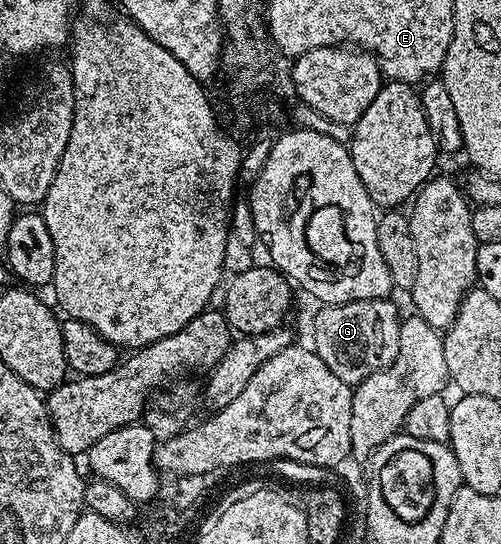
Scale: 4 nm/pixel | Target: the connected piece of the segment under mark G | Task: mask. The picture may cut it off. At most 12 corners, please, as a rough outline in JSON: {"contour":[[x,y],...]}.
{"contour":[[392,299],[322,305],[313,350],[357,385],[397,356]]}

